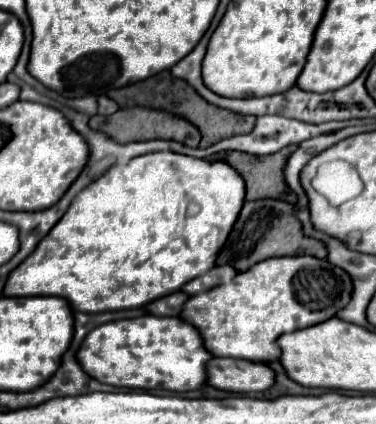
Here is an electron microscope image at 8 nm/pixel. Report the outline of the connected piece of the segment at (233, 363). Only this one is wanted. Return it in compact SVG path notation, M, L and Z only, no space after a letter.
M211 358L205 366L207 384L227 392L263 392L273 386L275 374L265 364L251 364L249 360Z

